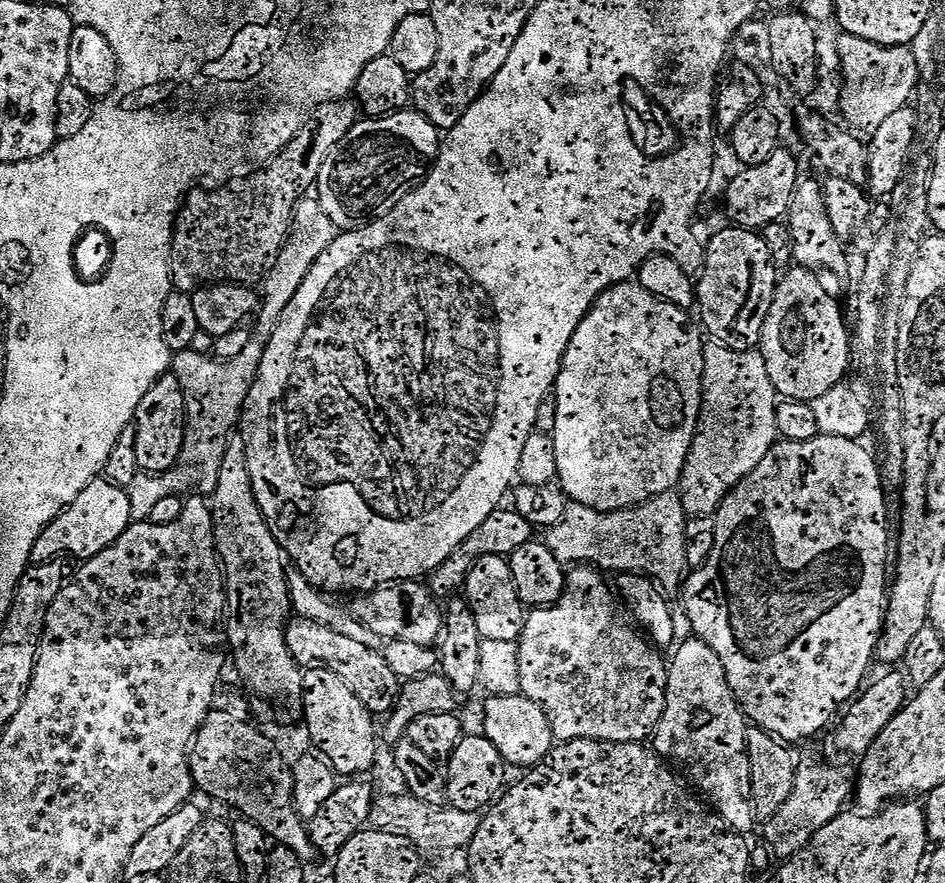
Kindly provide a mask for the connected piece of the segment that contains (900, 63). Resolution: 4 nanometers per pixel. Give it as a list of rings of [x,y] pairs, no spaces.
[[[843,33],[838,40],[838,50],[843,83],[840,110],[851,127],[873,131],[886,116],[909,105],[909,99],[921,81],[917,58],[909,47],[884,47]]]

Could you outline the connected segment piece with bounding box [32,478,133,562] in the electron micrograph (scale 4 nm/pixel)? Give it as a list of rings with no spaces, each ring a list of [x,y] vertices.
[[[97,478],[80,492],[72,505],[64,509],[52,523],[44,529],[32,548],[32,560],[52,562],[56,556],[77,556],[83,562],[94,558],[102,550],[110,547],[108,540],[114,543],[133,523],[130,498],[125,489],[116,484],[107,484],[104,478]]]

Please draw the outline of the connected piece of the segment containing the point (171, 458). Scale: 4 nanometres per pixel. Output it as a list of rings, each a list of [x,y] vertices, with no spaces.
[[[169,372],[150,389],[136,411],[134,421],[134,456],[141,471],[151,476],[162,474],[176,467],[181,454],[186,428],[186,398],[180,382]]]

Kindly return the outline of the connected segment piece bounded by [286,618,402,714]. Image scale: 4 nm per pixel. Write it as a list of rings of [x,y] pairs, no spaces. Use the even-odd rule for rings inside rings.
[[[296,618],[287,625],[289,652],[301,666],[320,664],[321,669],[337,672],[354,690],[356,697],[373,714],[391,713],[402,695],[402,680],[386,662],[383,651],[376,651],[314,621]]]

